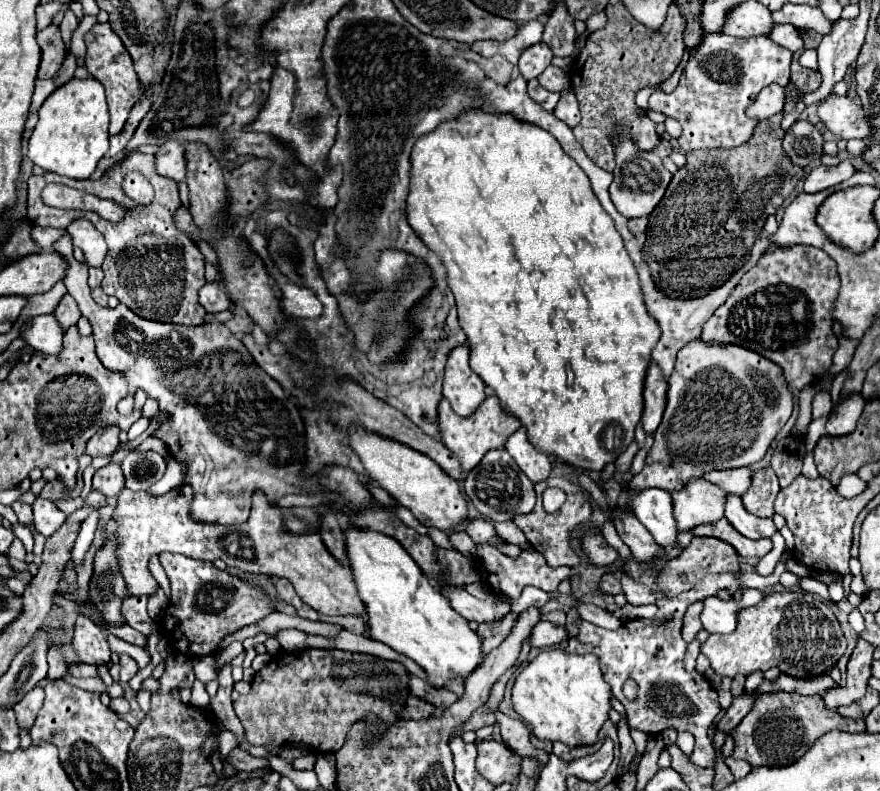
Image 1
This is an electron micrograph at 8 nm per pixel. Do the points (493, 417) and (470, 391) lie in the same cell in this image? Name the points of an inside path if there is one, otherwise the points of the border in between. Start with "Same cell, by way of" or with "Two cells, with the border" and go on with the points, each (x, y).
Two cells, with the border (444, 399), (449, 401), (455, 414), (468, 418), (486, 400), (488, 393)

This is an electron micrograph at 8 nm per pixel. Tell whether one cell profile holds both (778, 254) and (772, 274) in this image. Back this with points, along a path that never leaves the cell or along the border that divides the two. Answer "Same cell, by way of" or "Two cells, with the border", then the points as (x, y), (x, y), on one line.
Same cell, by way of (770, 271)

